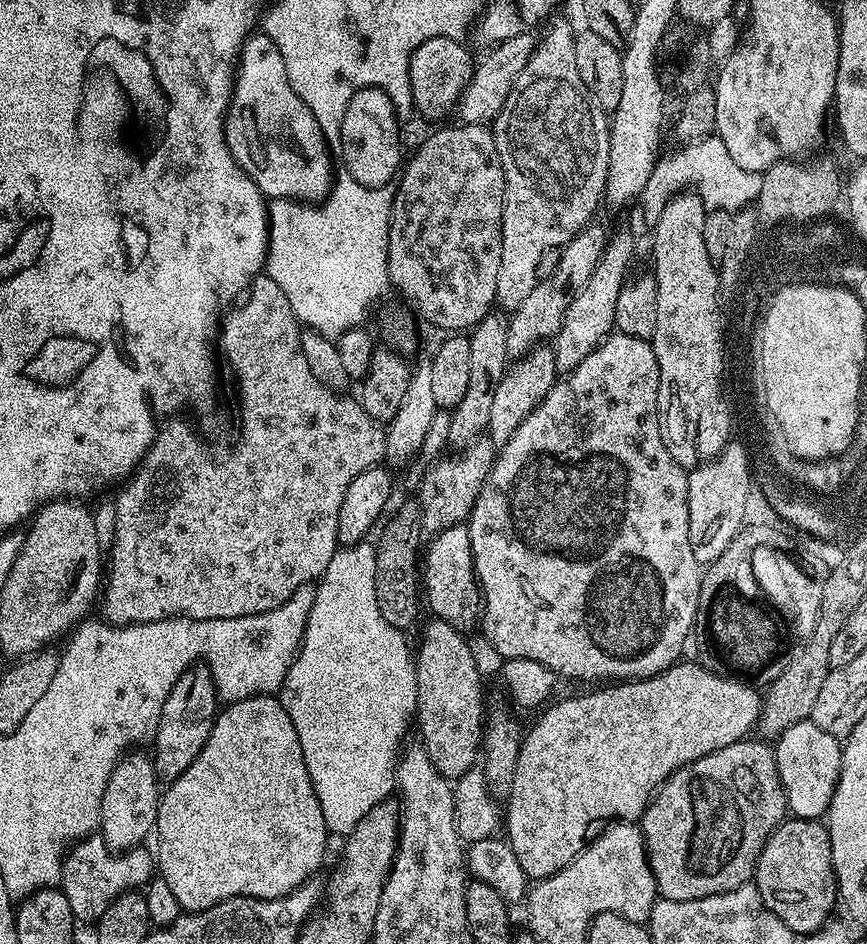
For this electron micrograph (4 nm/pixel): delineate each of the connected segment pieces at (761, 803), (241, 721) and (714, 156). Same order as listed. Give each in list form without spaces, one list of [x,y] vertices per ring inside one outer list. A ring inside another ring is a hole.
[[[745,738],[734,742],[730,746],[722,746],[722,750],[714,750],[710,754],[706,754],[686,766],[682,766],[674,775],[668,777],[660,785],[655,795],[653,795],[648,808],[639,821],[638,827],[644,833],[644,851],[648,853],[648,864],[651,866],[652,873],[656,879],[656,891],[663,899],[697,900],[698,898],[713,896],[714,894],[726,894],[730,890],[749,883],[753,879],[756,871],[756,860],[760,856],[760,851],[764,849],[764,843],[770,838],[772,831],[784,823],[786,813],[788,812],[788,803],[784,797],[784,787],[778,774],[775,747],[763,739],[752,739]]]
[[[275,695],[251,696],[245,700],[231,701],[225,708],[228,709],[225,712],[223,709],[212,724],[210,738],[202,746],[202,754],[194,758],[190,770],[183,772],[177,780],[171,781],[163,789],[160,804],[156,807],[154,864],[158,869],[159,879],[166,882],[170,894],[178,898],[180,909],[188,914],[204,912],[208,908],[213,908],[218,902],[235,896],[273,900],[290,894],[295,888],[301,888],[306,881],[317,875],[316,871],[324,860],[324,851],[327,850],[330,839],[326,818],[322,818],[322,806],[318,806],[318,794],[314,794],[314,786],[306,770],[306,758],[302,758],[302,742],[298,742],[298,730],[294,730],[294,722],[290,722],[290,714],[286,714],[279,699]]]
[[[713,134],[706,137],[705,140],[695,140],[693,144],[685,144],[677,147],[677,149],[677,152],[670,153],[665,160],[663,157],[652,171],[648,190],[642,197],[644,216],[648,219],[648,222],[655,222],[662,214],[668,201],[685,190],[691,190],[700,196],[705,209],[717,208],[720,212],[736,212],[739,208],[746,207],[747,204],[749,207],[758,198],[758,194],[762,190],[761,173],[742,170],[742,166],[738,166],[738,162],[734,162],[734,158],[730,158],[730,150],[726,150],[726,146],[721,142],[719,136]]]

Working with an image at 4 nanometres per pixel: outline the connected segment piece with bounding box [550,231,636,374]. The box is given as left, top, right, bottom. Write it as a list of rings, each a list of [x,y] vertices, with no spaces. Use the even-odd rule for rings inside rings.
[[[613,231],[604,245],[604,252],[598,258],[598,266],[594,266],[594,274],[582,286],[582,290],[570,302],[566,314],[562,318],[562,326],[550,341],[554,354],[554,366],[557,373],[572,372],[578,362],[582,362],[598,345],[613,335],[614,306],[618,302],[618,294],[624,289],[628,267],[632,264],[632,255],[636,252],[636,240],[628,232]]]

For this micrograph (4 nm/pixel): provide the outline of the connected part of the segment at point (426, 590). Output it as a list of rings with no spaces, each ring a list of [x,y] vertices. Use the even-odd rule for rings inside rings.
[[[455,524],[442,530],[427,541],[428,553],[422,556],[422,596],[428,599],[431,615],[444,620],[450,626],[469,630],[474,624],[474,616],[482,612],[482,597],[475,578],[472,543],[464,524]]]

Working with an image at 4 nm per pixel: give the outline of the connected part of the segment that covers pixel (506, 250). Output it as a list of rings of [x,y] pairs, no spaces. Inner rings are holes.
[[[556,20],[544,32],[544,37],[539,37],[536,49],[532,51],[532,56],[526,62],[526,66],[522,70],[522,74],[518,74],[518,78],[514,82],[514,86],[510,90],[510,94],[506,98],[506,102],[502,106],[502,110],[496,115],[494,121],[494,135],[496,137],[496,149],[498,150],[498,158],[502,162],[502,170],[504,171],[504,217],[502,218],[502,266],[498,266],[498,286],[496,287],[496,304],[504,307],[505,310],[516,308],[522,302],[522,298],[526,298],[526,294],[530,294],[530,290],[534,290],[534,286],[538,283],[538,275],[536,271],[540,268],[540,263],[544,260],[544,255],[553,248],[559,250],[580,233],[587,224],[593,223],[596,207],[601,207],[604,199],[604,187],[606,186],[606,178],[608,177],[608,163],[610,162],[610,138],[608,130],[610,120],[606,113],[599,108],[594,102],[594,98],[590,94],[590,90],[586,90],[586,86],[582,82],[582,78],[576,69],[574,62],[574,46],[576,38],[574,28],[571,28],[564,20]]]

